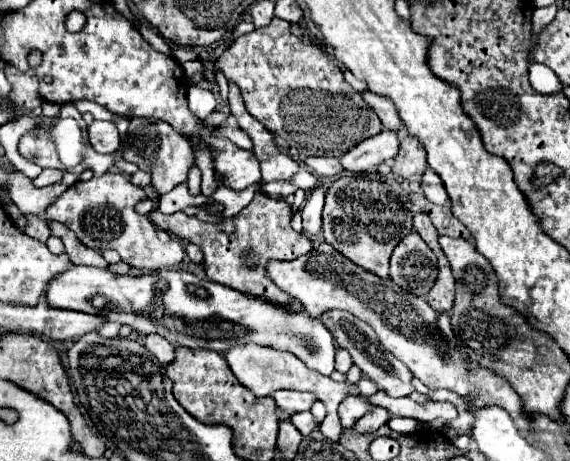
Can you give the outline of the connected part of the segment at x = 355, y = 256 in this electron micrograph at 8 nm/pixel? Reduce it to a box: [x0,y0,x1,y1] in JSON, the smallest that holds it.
[322,175,414,279]

